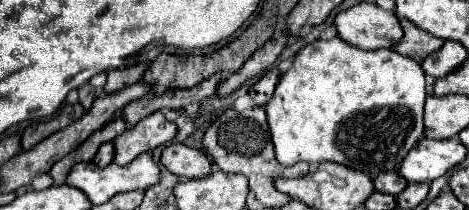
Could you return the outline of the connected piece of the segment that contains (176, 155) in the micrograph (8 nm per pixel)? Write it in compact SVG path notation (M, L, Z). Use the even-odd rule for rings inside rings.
M169 144L161 156L163 166L183 180L199 180L213 172L213 162L205 152L185 144Z

